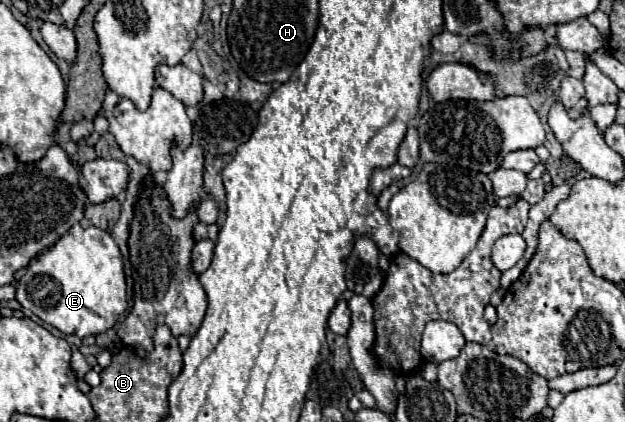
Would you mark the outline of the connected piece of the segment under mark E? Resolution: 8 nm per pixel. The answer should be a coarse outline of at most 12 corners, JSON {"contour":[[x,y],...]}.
{"contour":[[108,231],[66,233],[28,263],[16,299],[64,335],[126,311]]}

